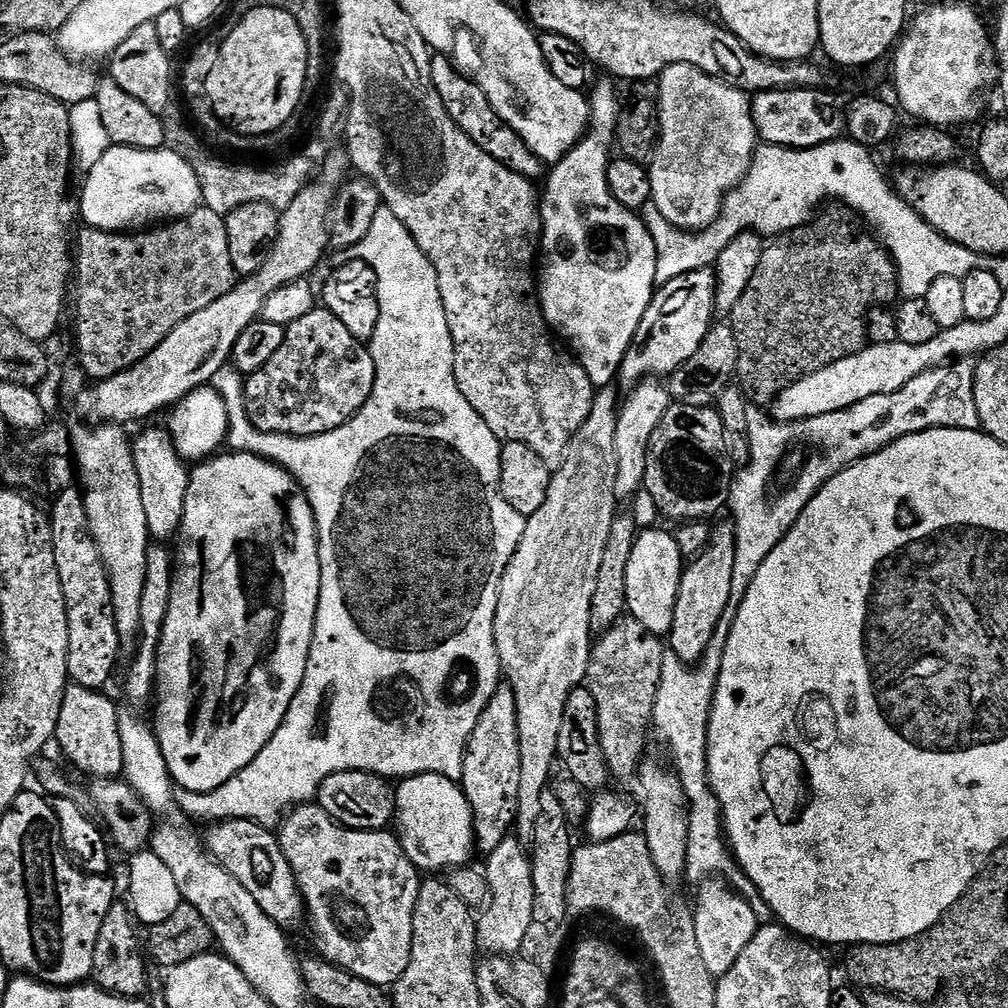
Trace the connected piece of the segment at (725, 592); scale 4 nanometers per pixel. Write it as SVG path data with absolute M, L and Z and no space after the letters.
M730 522L720 525L717 523L712 529L712 537L707 546L685 563L678 586L678 602L674 606L674 622L666 637L666 644L686 665L694 666L702 658L730 602L730 581L734 578L735 549L736 527Z

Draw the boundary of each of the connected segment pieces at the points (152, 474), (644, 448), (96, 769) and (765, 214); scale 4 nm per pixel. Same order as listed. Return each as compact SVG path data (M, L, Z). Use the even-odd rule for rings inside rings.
M163 427L148 428L140 437L135 437L132 453L134 467L138 469L138 482L142 486L142 506L146 510L149 537L156 542L171 541L179 533L182 514L186 510L189 465L176 453Z
M649 378L636 385L623 397L616 414L614 430L614 492L617 497L632 496L641 491L646 470L646 454L650 446L650 438L654 438L654 430L658 430L658 422L668 412L670 397L663 383Z
M69 683L62 698L62 710L58 714L55 743L60 743L64 756L80 772L92 776L93 781L115 780L124 771L122 742L120 741L120 717L116 704L103 691Z
M847 138L831 140L813 148L783 148L777 144L757 147L752 165L742 182L728 193L720 215L703 232L683 232L673 227L666 218L662 218L655 204L649 202L642 209L642 219L654 238L657 285L670 282L682 274L712 268L718 254L722 254L722 250L726 250L726 246L730 246L730 242L743 232L755 232L761 238L775 238L802 227L813 219L817 211L815 208L823 200L841 200L845 204L841 205L855 213L888 249L888 255L896 266L901 297L922 298L930 286L938 282L938 278L963 280L981 267L982 258L977 252L966 250L966 246L958 246L938 234L938 230L930 227L898 195L893 185L892 188L888 185L887 178L880 173L872 156L875 155L869 149Z

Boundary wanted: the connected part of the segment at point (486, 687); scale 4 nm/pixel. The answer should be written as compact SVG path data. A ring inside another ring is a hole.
M381 206L377 213L374 214L373 226L370 232L356 245L354 249L355 259L362 264L367 264L376 282L376 297L378 298L378 326L374 330L370 341L370 351L374 358L374 366L376 373L374 374L374 390L370 394L370 398L360 411L346 421L342 430L327 432L321 436L283 436L282 434L270 434L269 432L259 432L257 428L250 422L250 418L246 414L244 406L244 382L245 377L240 375L237 368L225 366L222 370L218 370L218 374L214 374L211 387L222 398L222 402L226 404L226 414L228 415L228 439L227 447L232 452L249 452L255 456L260 456L263 460L269 460L271 464L277 464L288 473L296 482L296 487L303 492L304 497L308 499L308 504L312 507L312 513L316 519L316 542L318 558L320 559L320 597L318 598L318 606L316 607L316 619L318 623L314 626L314 634L312 635L312 645L310 646L310 654L308 655L308 665L306 666L306 674L302 678L302 686L298 690L298 694L294 694L294 698L290 702L290 706L284 715L284 721L278 726L278 730L270 738L270 742L266 742L266 746L262 746L259 754L249 762L245 768L238 770L232 775L228 781L222 786L218 786L209 792L191 792L182 787L175 789L176 806L181 813L185 812L188 816L193 816L196 820L208 820L207 822L219 822L222 820L253 820L255 824L271 825L271 820L279 821L289 810L312 801L315 801L316 792L320 788L320 784L326 778L330 778L330 774L335 772L372 772L376 776L385 778L407 778L409 776L421 776L427 772L434 774L442 774L446 778L459 781L462 778L462 762L464 761L464 751L468 745L470 734L474 730L474 726L478 724L478 717L482 715L480 708L465 708L460 704L458 696L456 696L456 659L466 658L476 667L478 672L478 682L476 682L476 693L481 698L493 696L497 688L502 684L502 673L500 670L500 659L496 654L496 643L494 642L494 618L496 617L496 607L498 606L498 594L500 593L500 579L504 577L504 571L508 565L508 559L518 550L518 546L522 542L522 534L524 533L524 525L526 518L522 514L518 514L516 510L508 502L506 498L502 498L500 493L500 449L502 441L500 437L494 434L494 430L490 430L490 426L486 426L486 422L482 422L482 418L474 410L474 406L470 406L470 402L466 402L466 398L458 390L456 379L454 378L454 342L450 334L450 326L446 322L446 310L442 306L442 294L438 290L438 278L434 266L428 263L426 254L422 254L422 250L414 242L414 238L410 234L410 230L406 230L406 226L402 226L402 222L398 222L398 218L394 218L394 214L389 208Z

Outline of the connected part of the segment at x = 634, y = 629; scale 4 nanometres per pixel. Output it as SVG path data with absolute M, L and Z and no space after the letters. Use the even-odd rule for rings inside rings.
M631 618L617 621L614 627L601 633L593 643L591 658L588 660L586 687L594 696L598 714L599 745L602 746L602 754L606 758L608 773L615 779L635 777L645 757L646 736L652 724L653 706L656 705L665 651L665 643L659 637L646 631L637 620Z

